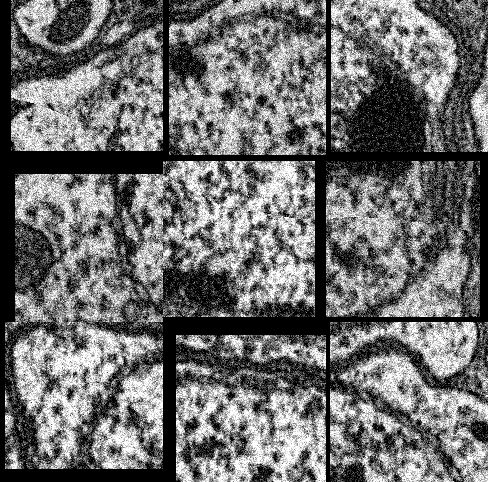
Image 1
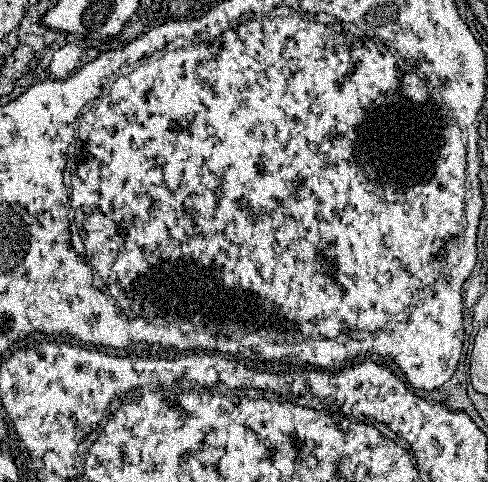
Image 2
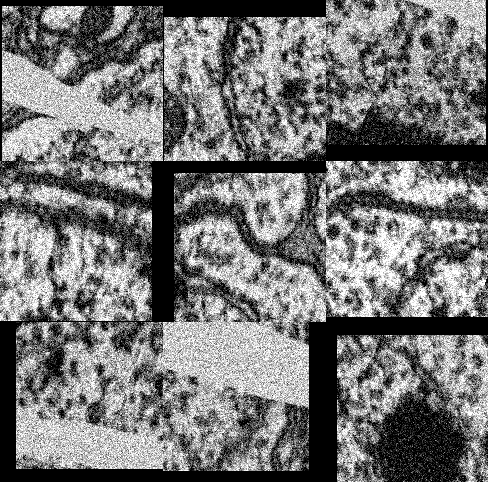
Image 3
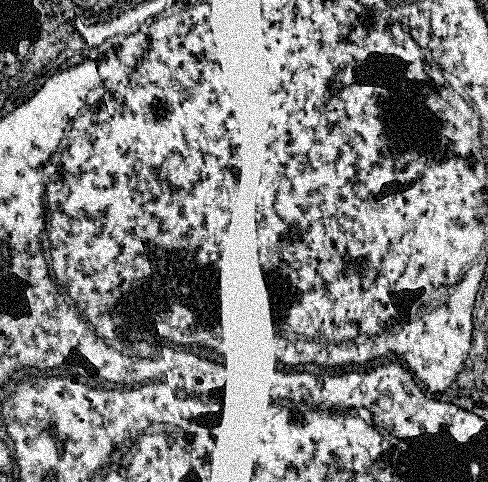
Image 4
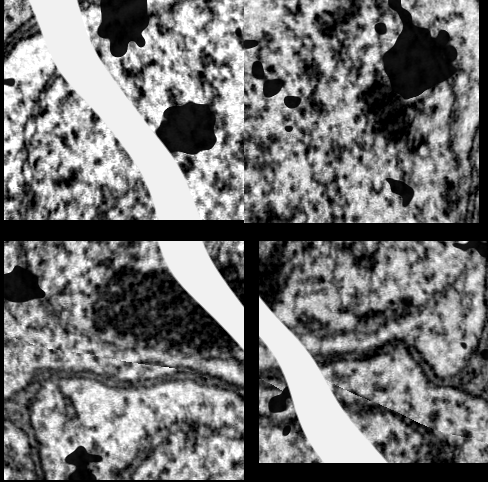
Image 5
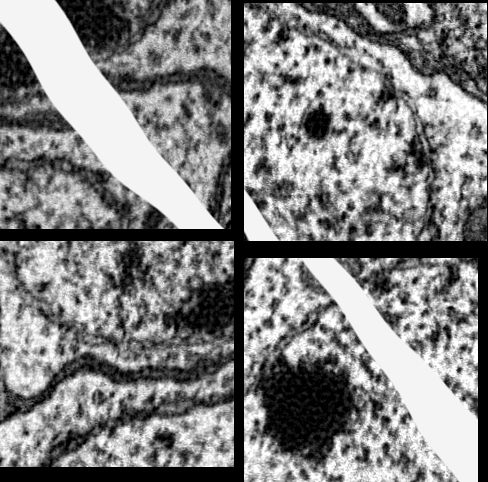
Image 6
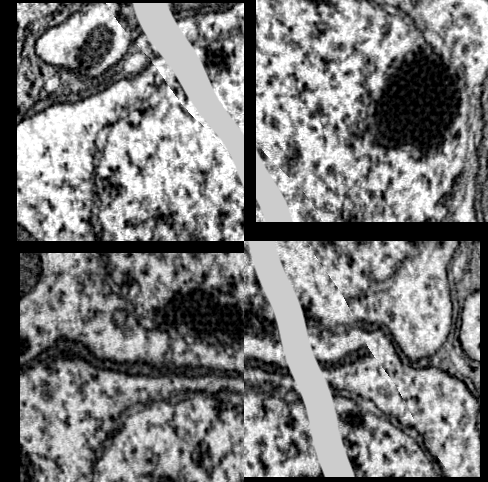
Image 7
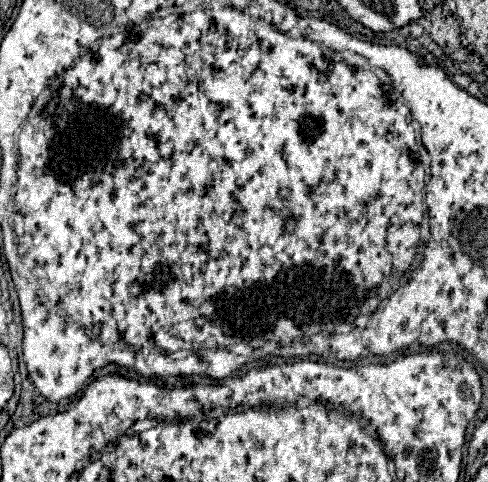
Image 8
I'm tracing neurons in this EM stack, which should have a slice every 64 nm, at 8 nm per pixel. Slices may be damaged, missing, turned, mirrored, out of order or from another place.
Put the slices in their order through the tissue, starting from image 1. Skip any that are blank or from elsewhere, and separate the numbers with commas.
1, 7, 3, 2, 6, 8, 4, 5

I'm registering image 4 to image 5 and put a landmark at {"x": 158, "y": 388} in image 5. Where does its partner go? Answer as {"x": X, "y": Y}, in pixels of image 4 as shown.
{"x": 140, "y": 395}

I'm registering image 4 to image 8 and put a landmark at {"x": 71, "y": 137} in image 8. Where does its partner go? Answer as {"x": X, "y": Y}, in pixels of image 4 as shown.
{"x": 423, "y": 119}

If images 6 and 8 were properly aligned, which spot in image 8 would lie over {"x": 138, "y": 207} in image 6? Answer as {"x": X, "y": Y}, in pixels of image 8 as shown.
{"x": 412, "y": 446}

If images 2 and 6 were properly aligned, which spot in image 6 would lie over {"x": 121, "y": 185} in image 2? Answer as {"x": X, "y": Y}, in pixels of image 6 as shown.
{"x": 371, "y": 182}

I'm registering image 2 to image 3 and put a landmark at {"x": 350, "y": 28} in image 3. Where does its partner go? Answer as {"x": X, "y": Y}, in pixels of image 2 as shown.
{"x": 206, "y": 158}

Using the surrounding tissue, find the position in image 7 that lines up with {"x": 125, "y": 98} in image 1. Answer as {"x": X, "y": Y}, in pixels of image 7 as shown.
{"x": 145, "y": 129}

